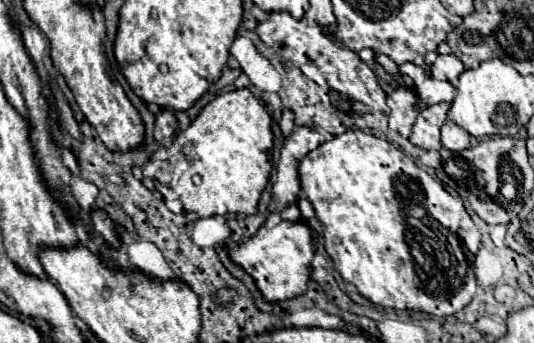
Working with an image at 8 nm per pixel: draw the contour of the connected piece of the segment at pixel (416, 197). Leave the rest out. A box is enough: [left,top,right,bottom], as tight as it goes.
[298,130,480,316]

